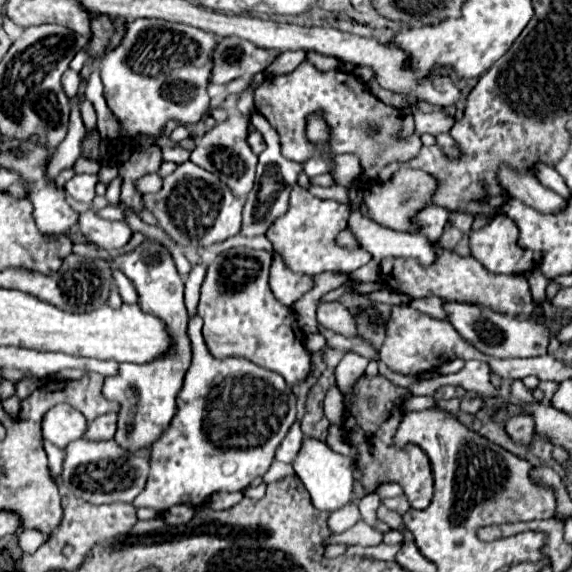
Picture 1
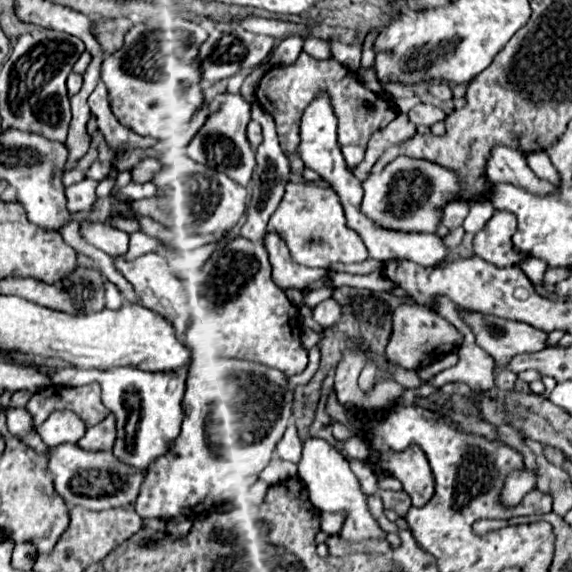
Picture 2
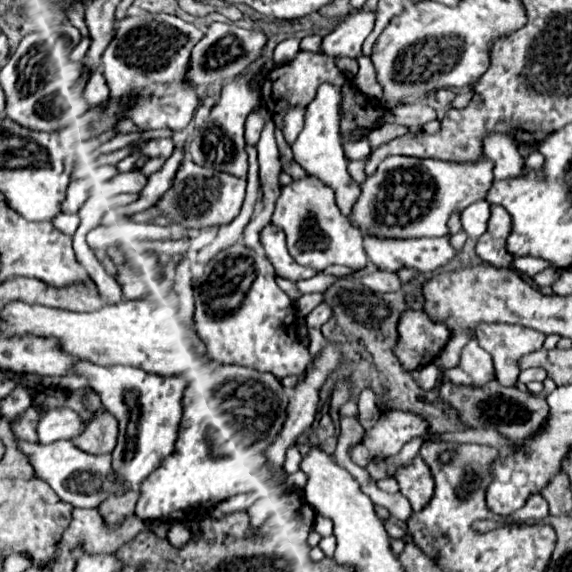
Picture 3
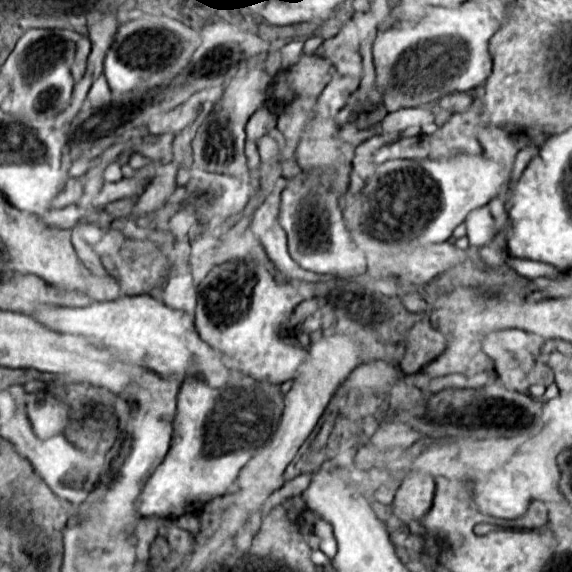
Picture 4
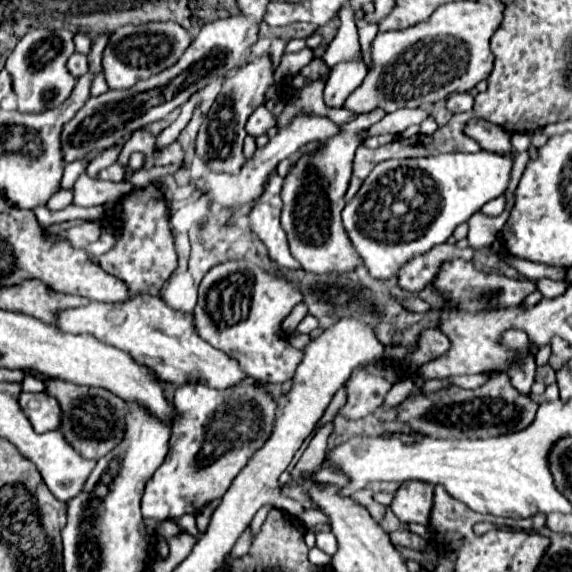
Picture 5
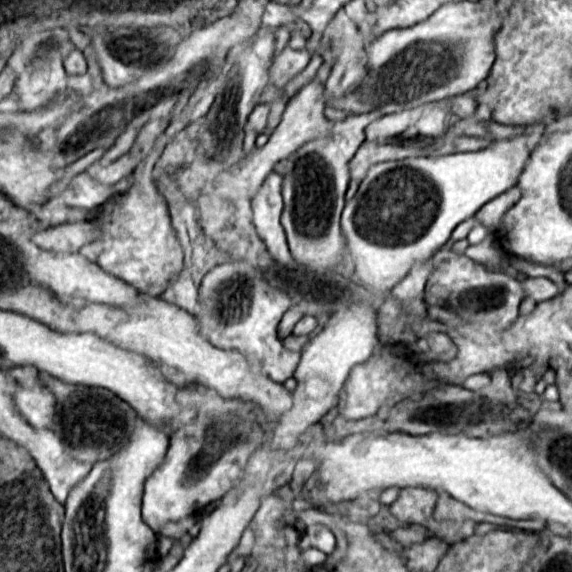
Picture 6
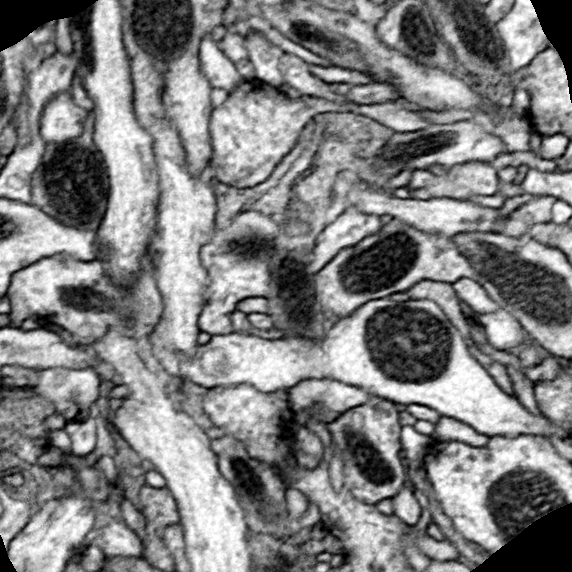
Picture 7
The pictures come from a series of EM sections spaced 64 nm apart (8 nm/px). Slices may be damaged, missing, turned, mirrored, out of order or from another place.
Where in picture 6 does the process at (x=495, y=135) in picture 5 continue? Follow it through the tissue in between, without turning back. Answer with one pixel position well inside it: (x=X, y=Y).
(x=476, y=125)

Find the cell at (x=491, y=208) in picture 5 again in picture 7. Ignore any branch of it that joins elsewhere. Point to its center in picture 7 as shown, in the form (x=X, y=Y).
(x=446, y=430)

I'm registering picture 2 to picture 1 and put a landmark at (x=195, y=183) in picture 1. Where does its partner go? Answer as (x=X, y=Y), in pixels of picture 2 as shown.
(x=192, y=178)

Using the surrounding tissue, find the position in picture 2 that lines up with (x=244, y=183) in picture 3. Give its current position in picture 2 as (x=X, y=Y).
(x=245, y=182)

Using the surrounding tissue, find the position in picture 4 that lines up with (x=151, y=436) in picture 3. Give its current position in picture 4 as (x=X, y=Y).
(x=149, y=432)

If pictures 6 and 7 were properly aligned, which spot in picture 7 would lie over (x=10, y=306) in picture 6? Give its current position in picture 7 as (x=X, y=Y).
(x=133, y=55)

